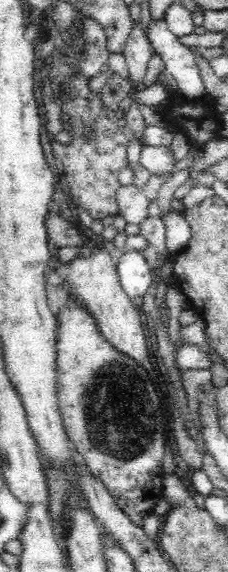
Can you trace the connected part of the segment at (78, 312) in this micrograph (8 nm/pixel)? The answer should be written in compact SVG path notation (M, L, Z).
M66 298L64 307L59 309L56 318L58 323L56 325L56 381L57 381L57 396L58 407L63 419L63 426L65 427L68 438L71 443L76 446L77 453L82 457L84 464L87 465L88 472L98 478L100 482L107 489L107 492L115 499L117 507L123 511L123 515L127 515L127 518L131 519L131 522L137 527L142 527L142 517L147 516L154 511L154 507L157 506L160 500L163 500L163 448L165 448L165 422L163 422L163 410L161 410L161 400L157 396L157 390L151 382L151 376L148 372L142 368L139 364L132 361L131 358L120 354L117 350L114 350L106 340L102 337L102 334L98 332L96 328L95 319L91 318L91 314L87 314L82 306L78 302L71 301L70 298Z

